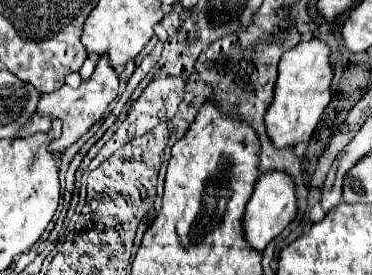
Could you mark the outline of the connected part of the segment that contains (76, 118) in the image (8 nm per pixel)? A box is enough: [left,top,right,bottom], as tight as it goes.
[21,56,119,152]

